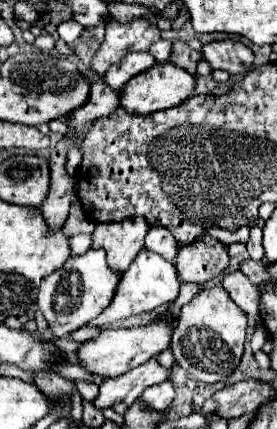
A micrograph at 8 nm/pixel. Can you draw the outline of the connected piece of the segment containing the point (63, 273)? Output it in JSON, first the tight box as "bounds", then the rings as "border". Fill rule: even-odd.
{"bounds":[38,250,120,338],"border":[[[88,250],[82,256],[70,258],[62,268],[46,276],[38,292],[38,308],[42,310],[54,336],[60,338],[68,332],[74,332],[86,326],[92,318],[96,318],[110,304],[114,290],[118,286],[118,280],[120,280],[120,274],[110,270],[110,266],[106,264],[104,250]]]}

